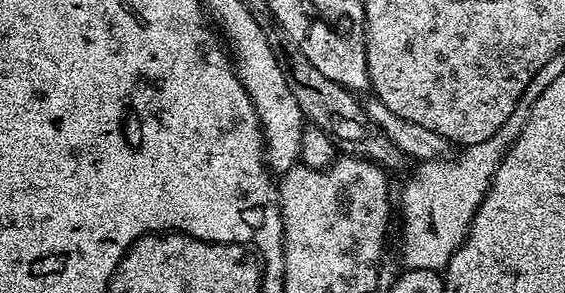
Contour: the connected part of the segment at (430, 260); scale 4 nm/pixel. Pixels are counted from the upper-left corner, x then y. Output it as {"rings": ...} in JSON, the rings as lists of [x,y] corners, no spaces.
{"rings":[[[528,97],[519,100],[515,112],[490,138],[474,146],[458,149],[454,158],[429,158],[401,190],[401,258],[410,270],[444,271],[453,253],[465,243],[475,212],[481,207],[493,182],[497,166],[513,145],[519,128],[529,119]]]}

